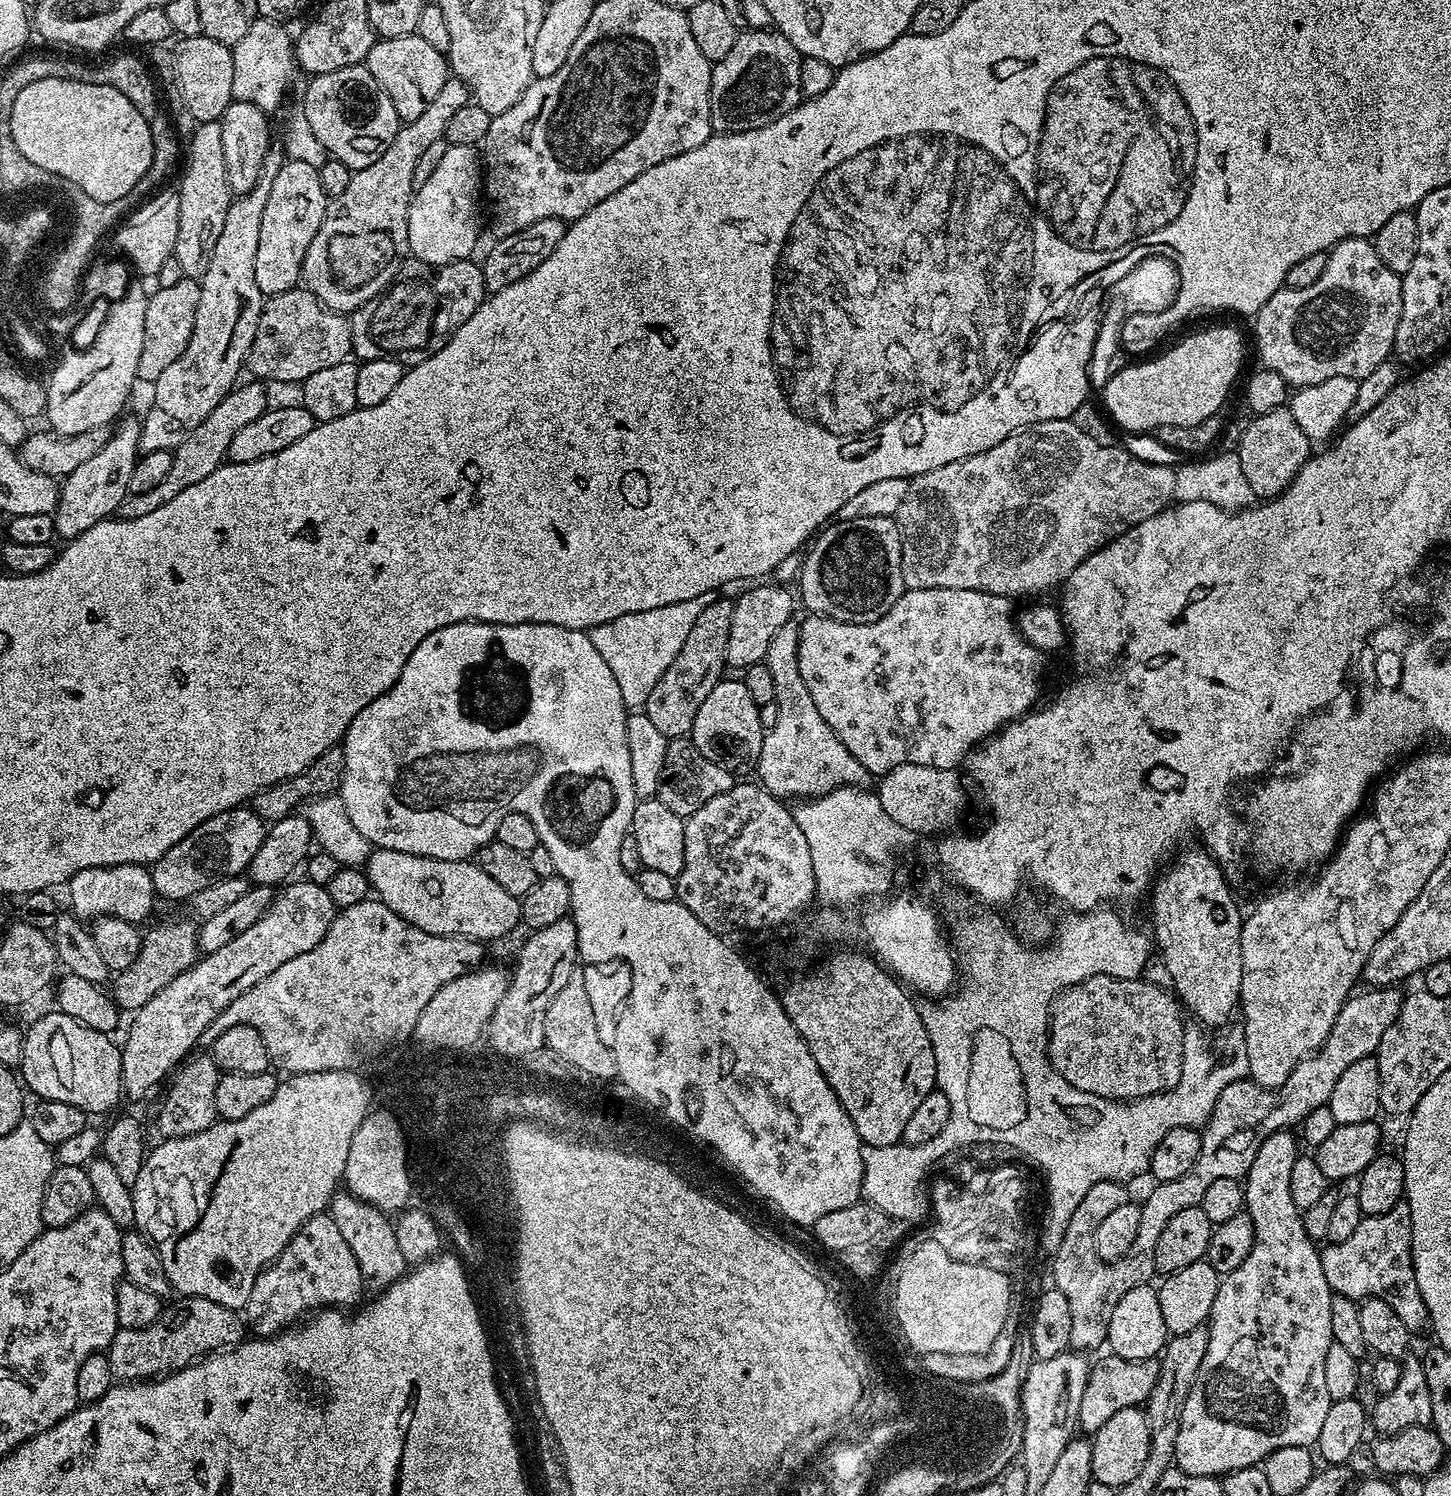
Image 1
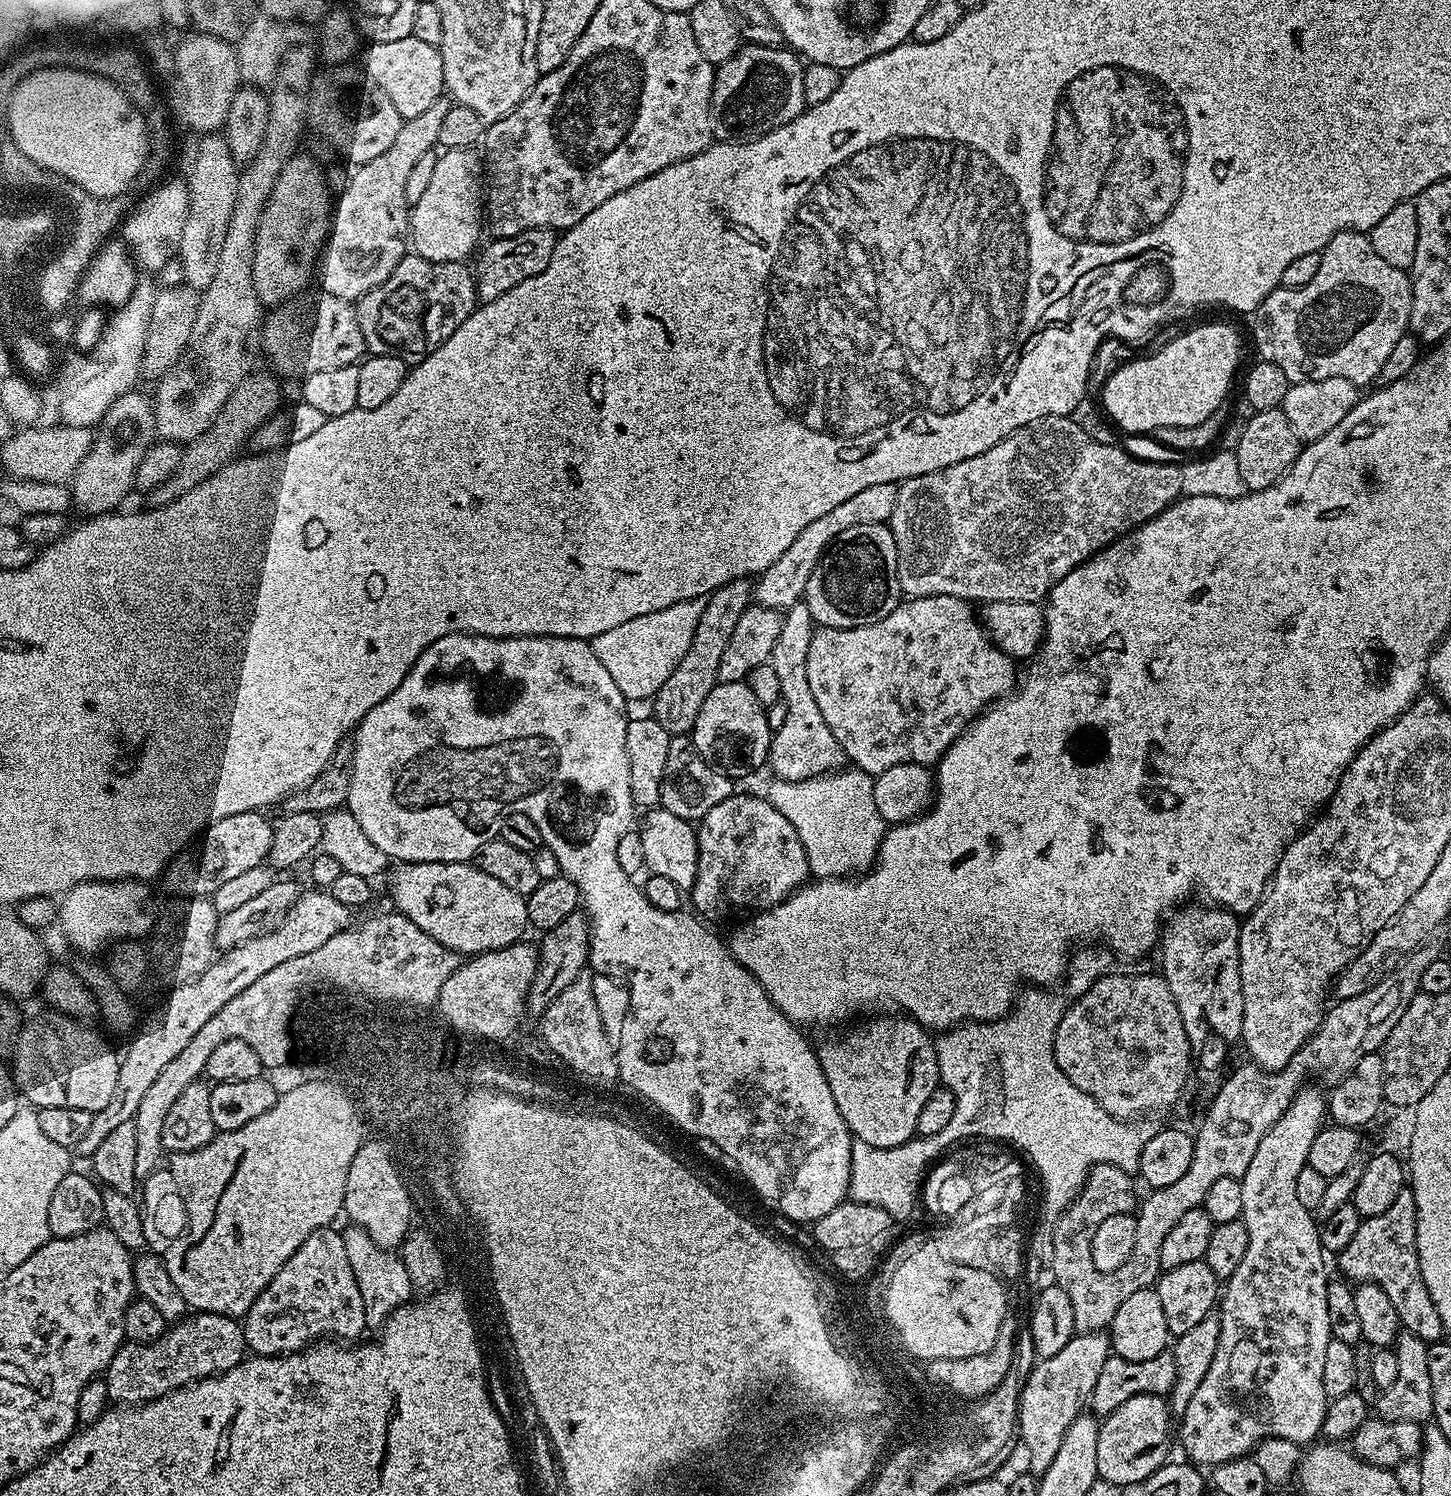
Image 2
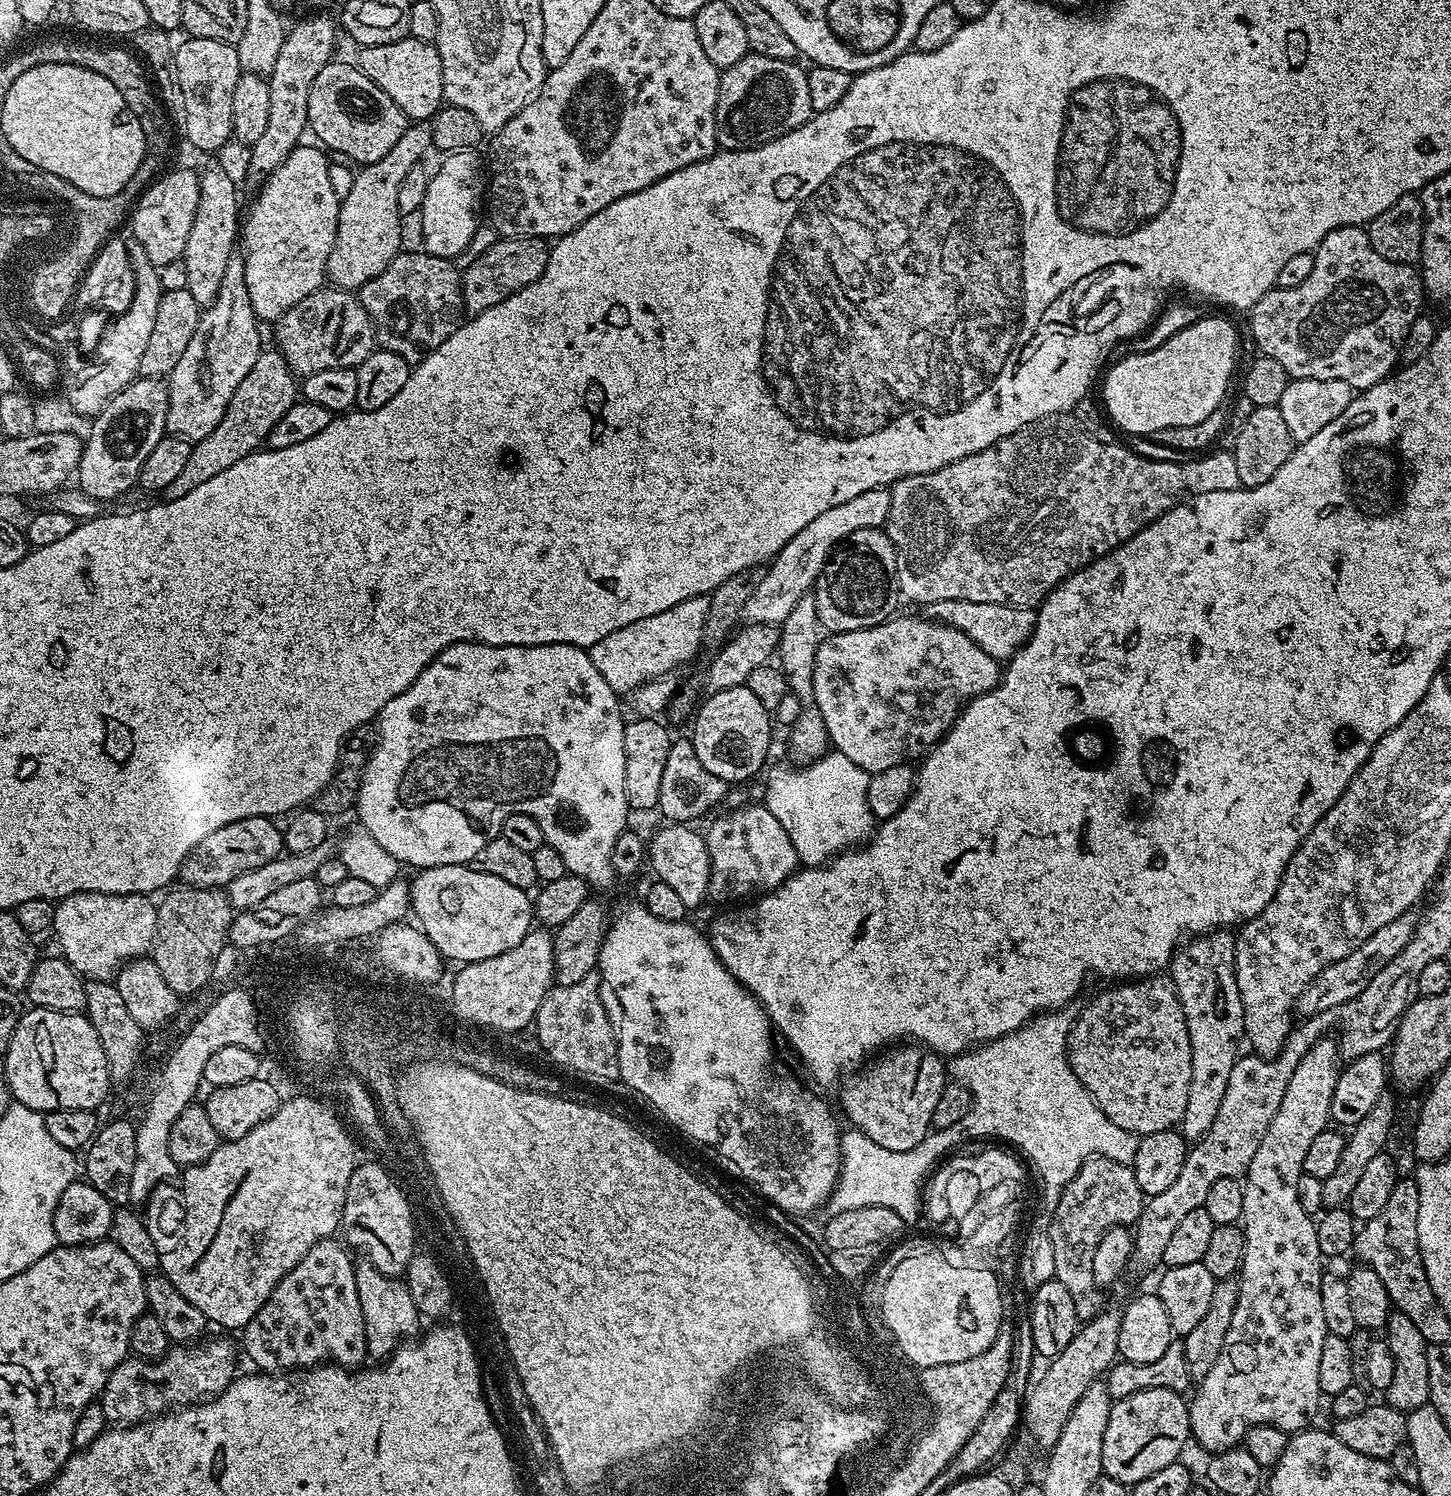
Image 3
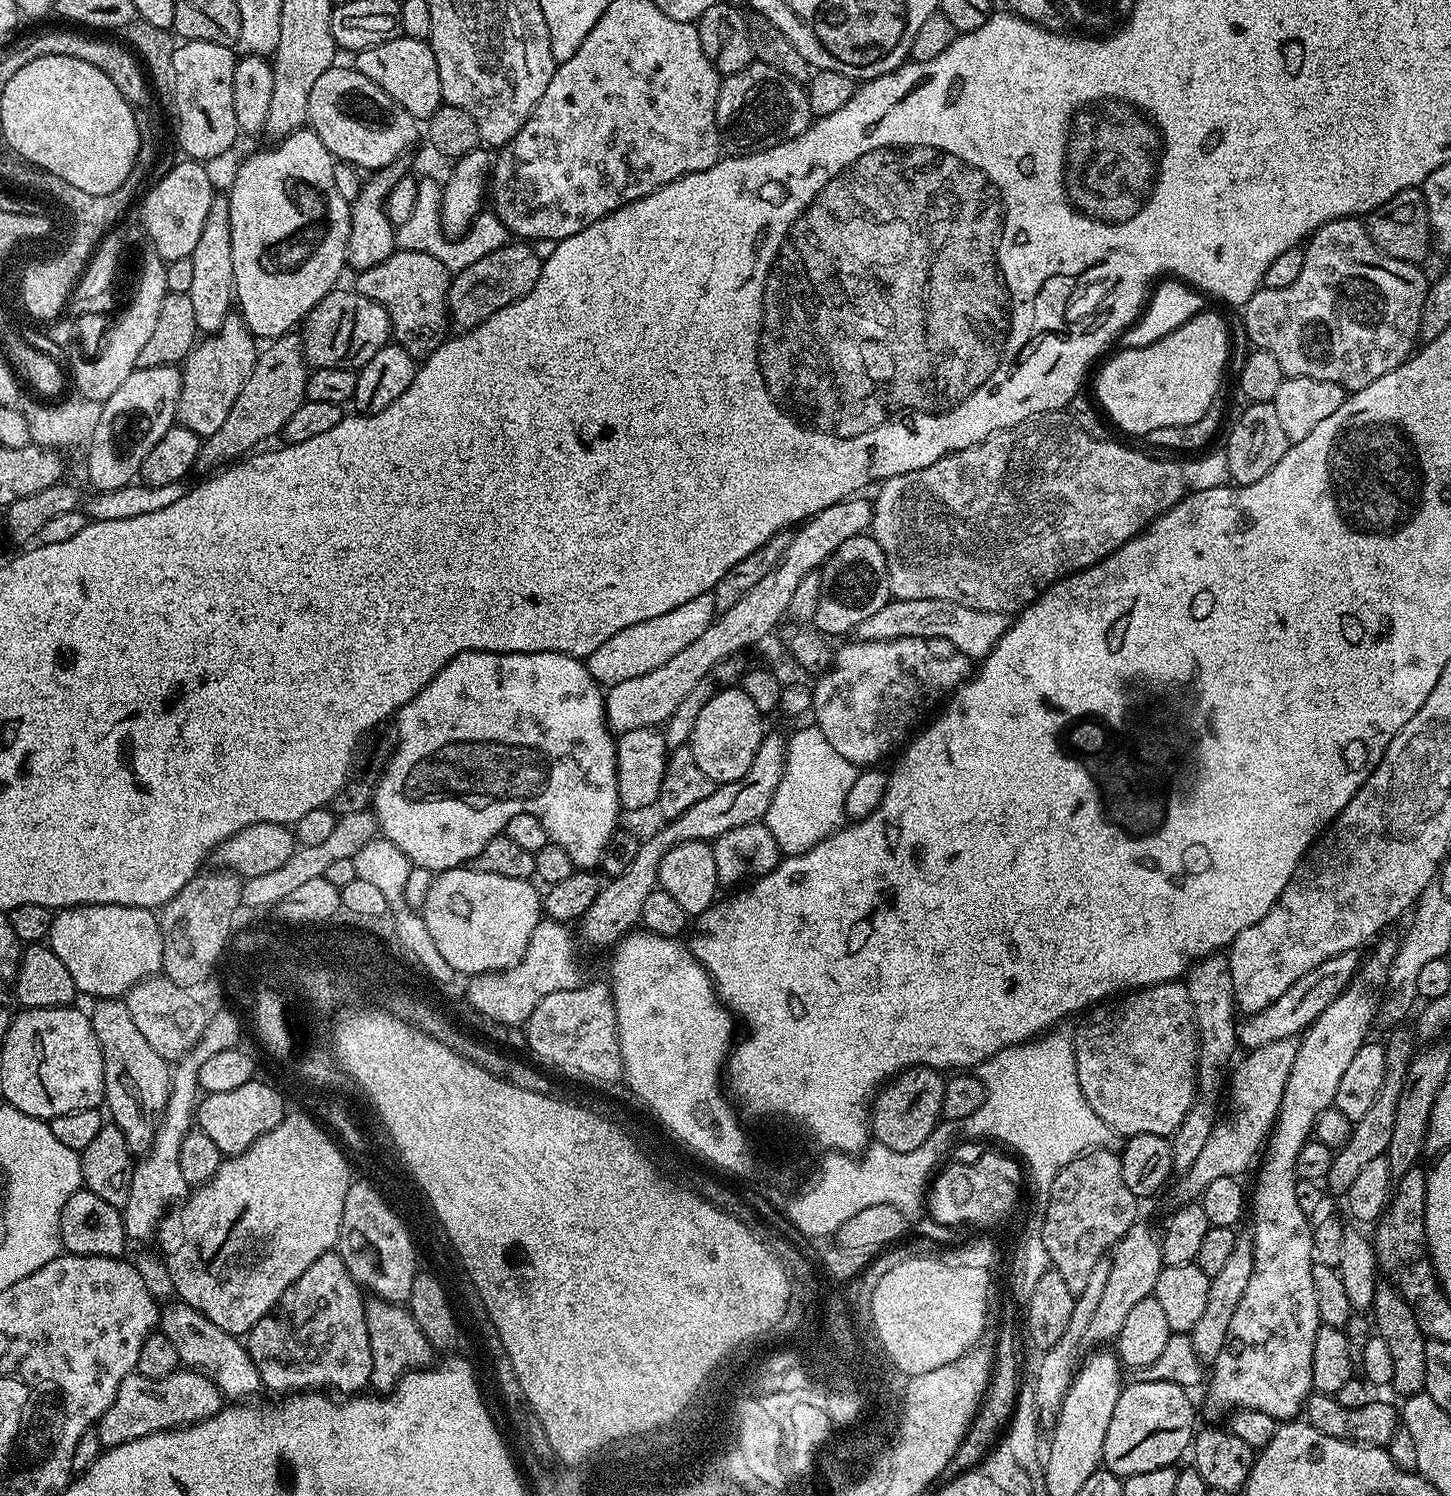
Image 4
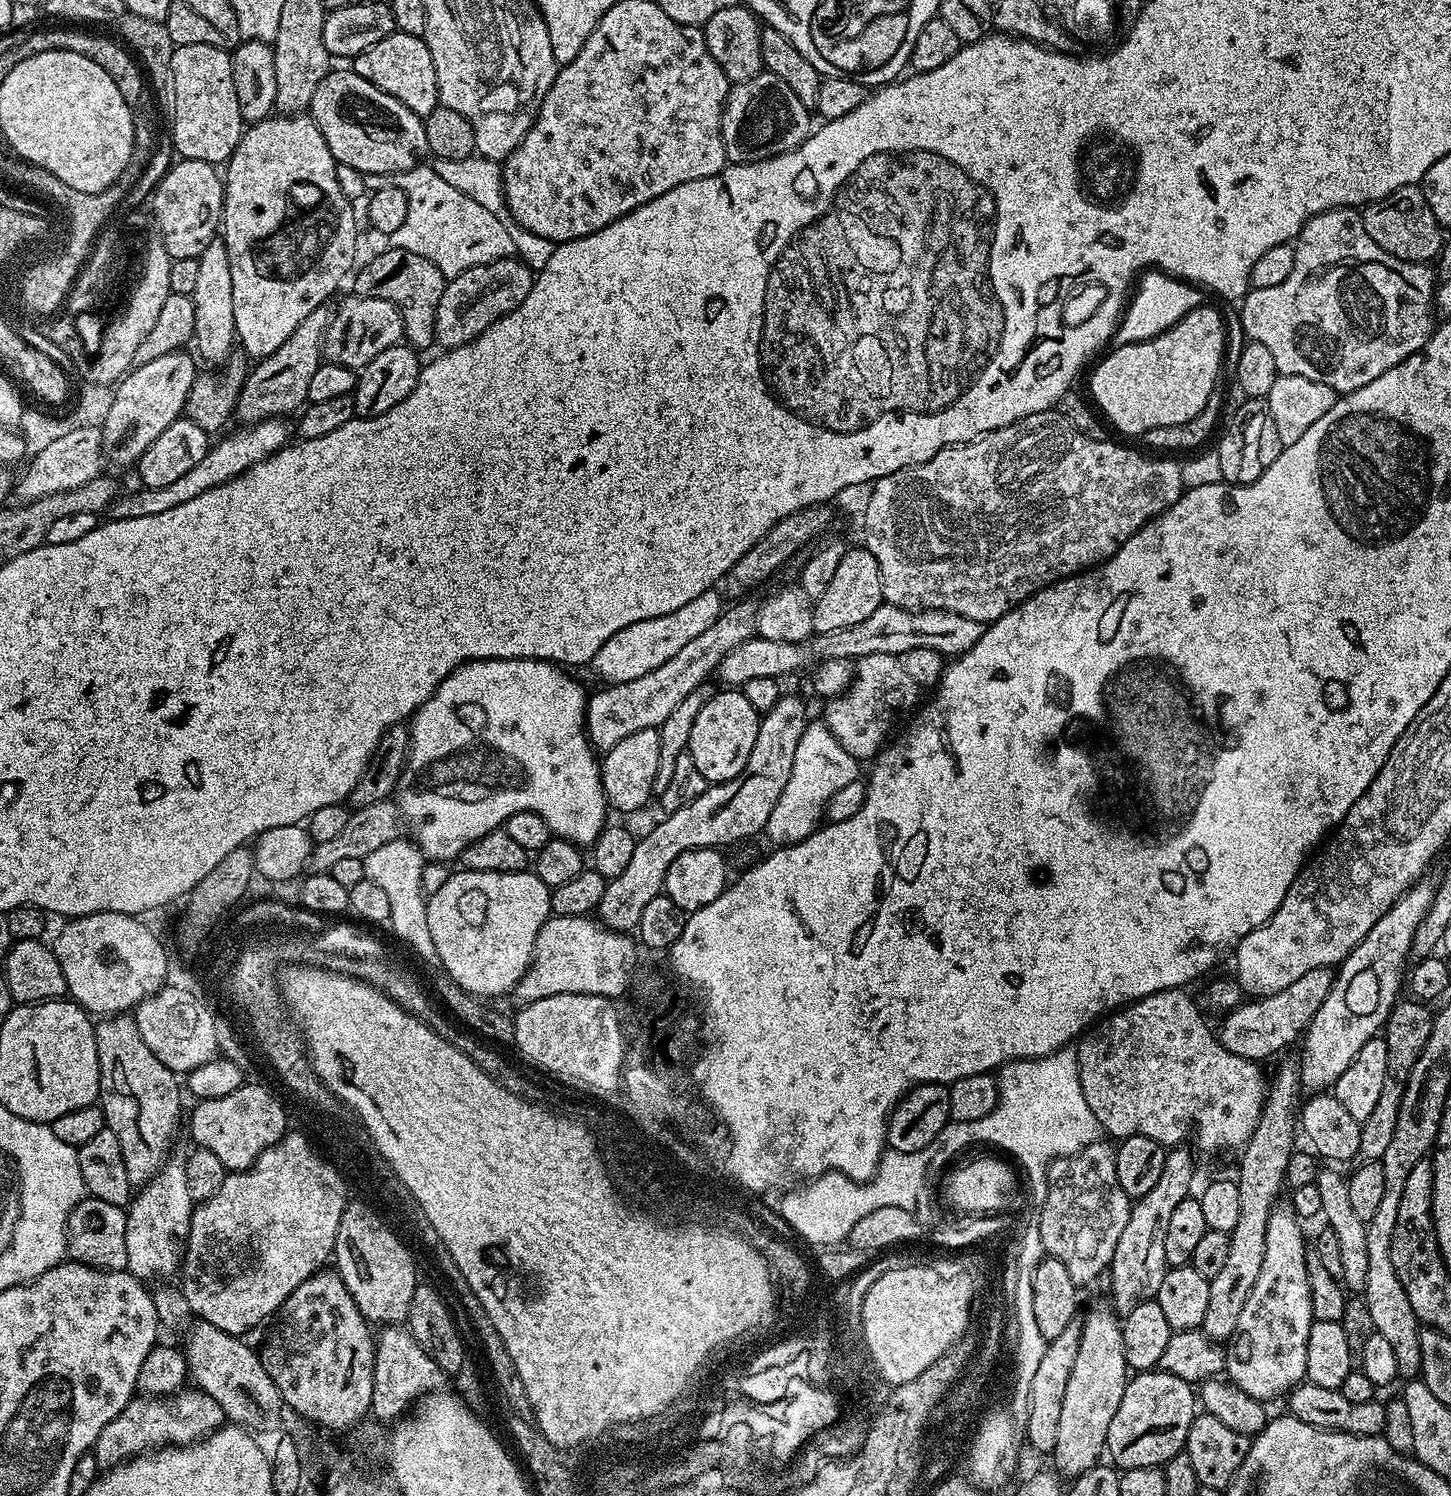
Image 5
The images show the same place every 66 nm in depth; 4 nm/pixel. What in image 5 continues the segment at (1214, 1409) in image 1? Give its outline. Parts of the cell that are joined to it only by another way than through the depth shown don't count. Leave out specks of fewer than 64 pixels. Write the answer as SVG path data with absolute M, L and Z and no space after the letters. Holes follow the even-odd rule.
M1428 878L1417 880L1405 896L1398 898L1398 902L1394 902L1378 922L1374 922L1370 934L1366 934L1348 957L1340 961L1334 972L1330 994L1326 994L1326 1002L1318 1006L1318 1014L1314 1014L1302 1036L1304 1057L1298 1060L1298 1067L1300 1083L1305 1089L1331 1089L1336 1080L1346 1074L1346 1066L1354 1062L1358 1050L1381 1035L1392 1007L1401 999L1400 988L1402 992L1410 968L1414 934L1422 918L1426 918L1435 893L1433 881L1428 881ZM1280 1202L1272 1209L1270 1222L1266 1222L1266 1251L1262 1257L1262 1270L1258 1274L1258 1279L1254 1281L1254 1290L1250 1290L1250 1298L1246 1298L1246 1306L1242 1306L1242 1315L1238 1317L1238 1326L1232 1336L1230 1343L1226 1348L1224 1358L1224 1367L1226 1369L1227 1379L1242 1389L1250 1398L1261 1402L1269 1402L1275 1396L1283 1397L1285 1394L1298 1387L1299 1384L1305 1383L1306 1380L1306 1341L1310 1338L1310 1326L1312 1325L1312 1280L1308 1276L1308 1260L1310 1264L1310 1248L1304 1245L1304 1232L1301 1221L1296 1218L1296 1211L1292 1208L1291 1203Z

